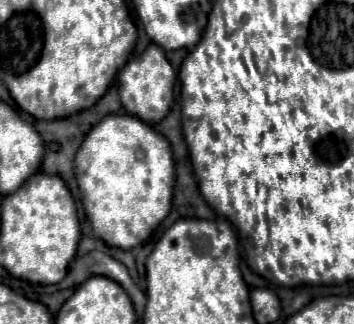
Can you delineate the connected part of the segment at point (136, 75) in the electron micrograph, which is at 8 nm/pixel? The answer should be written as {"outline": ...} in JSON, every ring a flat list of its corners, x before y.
{"outline":[[150,44,138,58,128,60,118,74,120,100,126,112,138,116,148,124,158,124,168,114,170,104,174,100,174,80,176,80,176,72,166,60,164,50,160,50,160,46,156,44]]}

